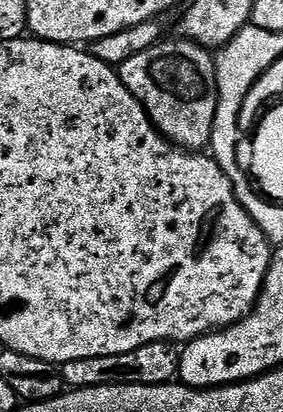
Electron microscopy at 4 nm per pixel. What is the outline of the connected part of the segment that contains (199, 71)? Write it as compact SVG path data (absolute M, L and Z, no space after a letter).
M187 37L179 38L156 43L146 49L146 53L137 53L130 57L130 61L120 64L118 70L122 85L126 85L126 89L130 89L132 96L143 105L157 131L174 146L200 153L212 142L212 126L218 109L216 60L209 48L200 47Z

